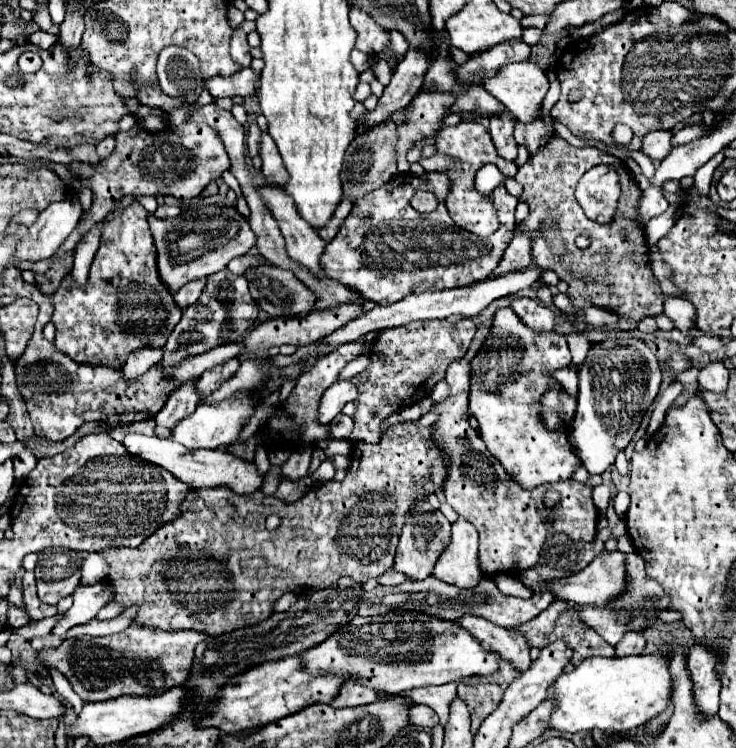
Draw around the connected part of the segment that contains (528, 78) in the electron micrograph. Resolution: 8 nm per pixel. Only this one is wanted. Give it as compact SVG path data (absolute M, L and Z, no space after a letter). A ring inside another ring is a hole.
M511 62L493 76L483 78L483 86L521 122L533 120L547 94L549 80L545 72L533 62Z

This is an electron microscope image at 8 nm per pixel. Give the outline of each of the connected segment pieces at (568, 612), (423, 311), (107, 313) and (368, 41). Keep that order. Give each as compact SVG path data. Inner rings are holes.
M555 598L553 604L545 612L541 612L535 620L531 620L527 624L515 626L515 630L523 632L527 636L527 640L535 640L537 648L541 648L543 644L549 644L551 640L567 640L567 644L571 644L571 648L575 648L575 656L571 658L573 664L579 664L581 660L589 658L589 656L615 656L613 646L607 644L593 628L589 628L587 624L583 624L579 620L577 606L573 602L569 602L569 600Z
M529 266L523 270L515 270L509 272L505 276L489 276L481 282L473 282L469 286L463 288L451 288L451 290L441 290L441 292L421 292L421 294L411 294L405 296L393 304L387 306L375 306L371 312L367 312L367 316L361 316L359 320L351 320L351 324L347 324L347 328L339 328L339 332L331 334L325 338L325 342L331 344L345 344L351 340L361 340L367 332L375 332L375 330L383 330L383 328L393 328L393 326L403 326L407 322L413 320L433 320L433 318L447 318L451 314L461 314L461 316L475 316L479 314L483 308L487 308L493 300L501 298L501 296L509 296L509 294L517 294L523 288L531 288L535 282L541 280L541 268L539 266Z
M133 200L133 204L125 208L119 206L113 212L109 212L103 220L101 244L91 264L87 288L75 288L71 276L67 276L61 282L59 290L51 296L55 306L51 322L57 328L55 348L79 364L91 362L119 370L133 350L139 350L141 346L163 346L175 324L181 320L183 310L175 304L171 290L161 280L157 270L157 250L147 216L149 214L139 200Z
M351 8L349 20L357 32L357 42L355 42L357 50L361 50L365 54L389 56L389 64L397 62L397 58L391 56L389 32L385 28L377 28L377 24L365 12L359 12L359 8Z

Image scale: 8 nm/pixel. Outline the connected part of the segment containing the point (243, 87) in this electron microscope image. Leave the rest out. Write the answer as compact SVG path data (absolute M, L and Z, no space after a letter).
M243 68L243 70L235 72L233 76L215 76L215 78L207 80L205 86L213 98L221 98L221 96L245 98L245 96L251 96L257 92L257 80L259 80L259 76L253 72L253 68Z

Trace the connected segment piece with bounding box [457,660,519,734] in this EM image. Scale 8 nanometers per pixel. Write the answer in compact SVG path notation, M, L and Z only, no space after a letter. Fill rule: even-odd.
M505 660L499 664L499 672L495 676L473 676L459 682L459 696L471 704L471 732L479 730L479 724L495 710L495 704L503 698L503 692L511 680L515 680L519 672Z

